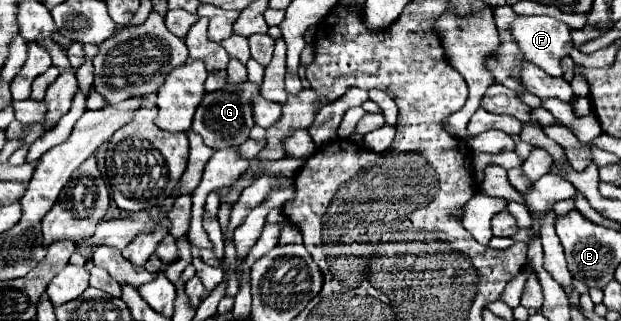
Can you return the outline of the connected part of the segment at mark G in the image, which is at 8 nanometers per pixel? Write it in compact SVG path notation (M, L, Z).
M243 82L237 84L235 88L223 88L217 92L207 92L201 100L201 104L197 106L195 118L193 118L193 130L197 134L203 136L205 144L221 150L221 148L231 148L231 146L239 146L245 140L249 140L249 132L255 126L255 118L253 118L253 110L251 110L251 100L259 96L259 86L253 82Z

